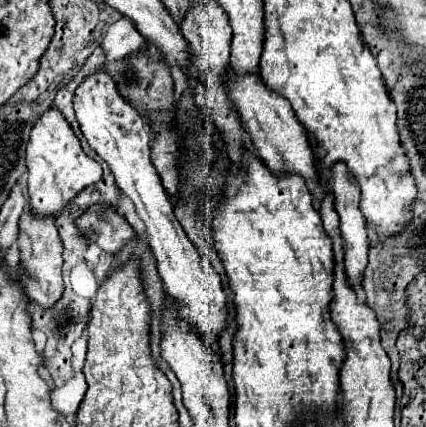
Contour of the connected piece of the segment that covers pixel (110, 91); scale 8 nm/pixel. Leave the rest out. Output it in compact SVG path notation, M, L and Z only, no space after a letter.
M98 67L94 73L90 73L80 83L80 87L74 93L74 111L76 111L76 119L80 123L82 135L86 137L88 145L108 163L108 167L110 167L110 171L116 179L116 185L134 201L136 213L146 225L146 239L148 239L148 245L150 245L150 249L156 257L158 275L164 281L166 293L170 293L176 301L182 301L184 317L190 321L192 329L198 329L198 333L202 333L202 335L210 333L208 345L210 345L210 349L216 351L216 339L226 325L226 293L222 291L220 285L214 285L214 281L204 281L204 273L202 273L202 267L200 267L200 255L194 249L194 245L190 243L190 239L186 237L180 223L176 221L174 211L172 211L174 205L172 205L166 189L162 187L162 181L160 181L160 177L158 177L158 173L156 173L156 169L150 161L150 131L146 133L142 115L124 97L120 97L114 79L108 75L108 71L104 67Z

